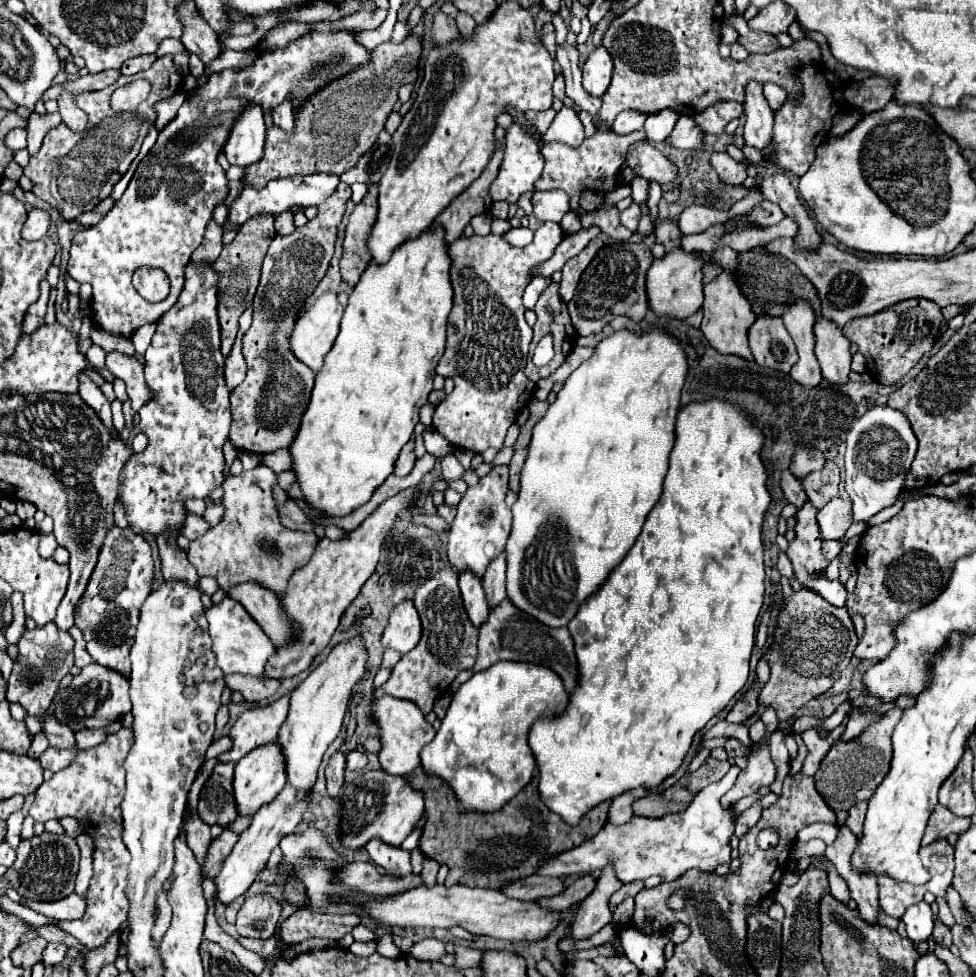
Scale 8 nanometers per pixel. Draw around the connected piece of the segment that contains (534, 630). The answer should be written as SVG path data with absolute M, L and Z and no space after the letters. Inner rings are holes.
M504 599L496 609L492 609L488 621L480 627L478 651L480 653L478 653L476 665L470 671L466 671L466 677L462 677L462 681L468 679L472 673L484 671L492 663L520 661L520 663L536 663L536 665L544 665L544 667L552 669L554 673L560 675L560 679L568 691L572 691L576 687L578 665L576 665L576 655L574 655L574 641L572 641L568 629L566 627L546 629L534 617L528 617L520 609L516 609L512 605L512 601L508 601L508 599ZM542 653L544 653L544 661L542 661Z

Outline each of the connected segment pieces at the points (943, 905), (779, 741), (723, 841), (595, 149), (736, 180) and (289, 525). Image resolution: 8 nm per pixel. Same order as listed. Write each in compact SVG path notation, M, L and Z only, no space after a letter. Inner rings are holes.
M936 899L936 903L938 903L938 913L934 915L940 923L944 923L944 925L948 925L948 927L952 927L956 921L954 921L954 917L952 917L952 911L950 911L950 907L948 907L948 903L946 903L946 899L944 901L940 901L940 899Z
M774 731L772 733L772 761L776 763L777 775L770 789L773 793L780 795L780 787L784 777L788 775L790 769L790 757L788 757L788 749L784 745L784 733L782 731Z
M732 765L718 783L704 787L682 813L670 813L660 819L632 817L630 823L620 827L606 823L604 829L600 829L600 833L586 840L586 843L548 861L548 865L540 869L540 875L556 878L583 875L590 873L590 870L601 870L608 863L622 883L642 881L652 875L662 877L662 881L674 881L688 869L714 873L718 865L730 863L730 837L734 835L736 815L730 807L722 807L720 799L734 785L738 773L740 769Z
M638 129L628 135L616 135L616 133L602 133L596 131L592 137L586 137L580 147L570 147L564 143L544 143L542 155L546 159L544 171L540 179L536 181L536 191L542 189L562 189L570 195L570 207L574 213L578 213L582 227L598 225L604 235L616 239L616 241L628 241L632 237L632 231L620 225L618 209L608 207L604 203L606 193L616 189L616 175L622 167L628 147L636 143L638 139L646 141L646 131Z
M712 153L710 161L722 185L742 185L744 183L746 179L744 165L736 163L728 153Z
M290 487L286 489L286 503L284 505L276 505L278 509L278 515L280 515L280 523L286 527L286 529L292 529L292 531L312 531L314 525L312 521L308 519L308 515L304 511L300 511L300 507L296 505L296 499L300 497L300 491L298 487Z

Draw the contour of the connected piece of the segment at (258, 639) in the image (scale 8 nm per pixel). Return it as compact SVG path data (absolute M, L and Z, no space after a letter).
M224 597L220 603L206 609L206 619L210 623L208 633L212 637L212 653L216 657L216 665L224 671L224 675L240 673L240 675L256 675L264 673L264 665L268 657L274 653L272 641L268 641L268 635L248 617L248 611L230 597Z

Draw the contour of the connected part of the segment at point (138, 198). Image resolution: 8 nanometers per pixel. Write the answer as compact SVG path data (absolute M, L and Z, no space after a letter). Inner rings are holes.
M322 21L316 25L316 31L292 41L288 47L282 51L272 51L272 53L262 53L256 57L256 63L246 69L226 69L222 73L216 73L208 79L204 87L196 91L178 111L178 117L170 121L158 135L156 145L152 151L140 161L128 189L124 195L116 201L116 205L104 215L104 219L88 227L80 233L74 235L72 247L70 247L70 261L68 261L68 273L78 281L78 283L90 283L94 293L92 293L92 321L96 327L130 339L134 331L146 323L156 323L178 299L182 285L184 285L184 267L190 261L190 255L194 249L200 245L202 235L204 235L204 225L208 219L212 219L214 207L226 199L228 193L228 179L224 169L218 165L216 157L224 147L224 141L228 139L228 133L232 129L232 121L238 117L242 105L256 103L262 105L262 109L274 109L280 105L286 95L292 93L292 103L294 107L308 97L308 93L316 93L316 89L324 87L328 81L334 81L336 77L342 77L344 73L356 69L356 65L364 65L368 61L370 51L366 51L362 45L354 43L350 31L338 31L334 33L330 29L330 21ZM138 267L158 267L162 269L170 283L170 295L162 303L148 303L142 299L136 289L132 287L132 275Z

